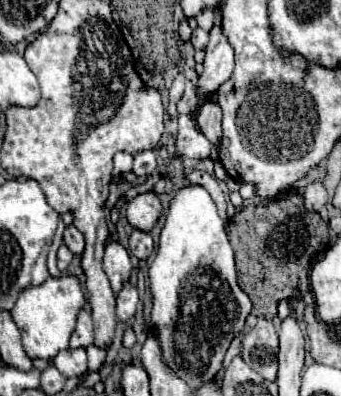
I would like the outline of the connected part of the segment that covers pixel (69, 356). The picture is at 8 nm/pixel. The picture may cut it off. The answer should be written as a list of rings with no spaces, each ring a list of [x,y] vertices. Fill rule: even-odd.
[[[64,349],[60,351],[52,363],[64,377],[74,377],[86,373],[86,349]]]

